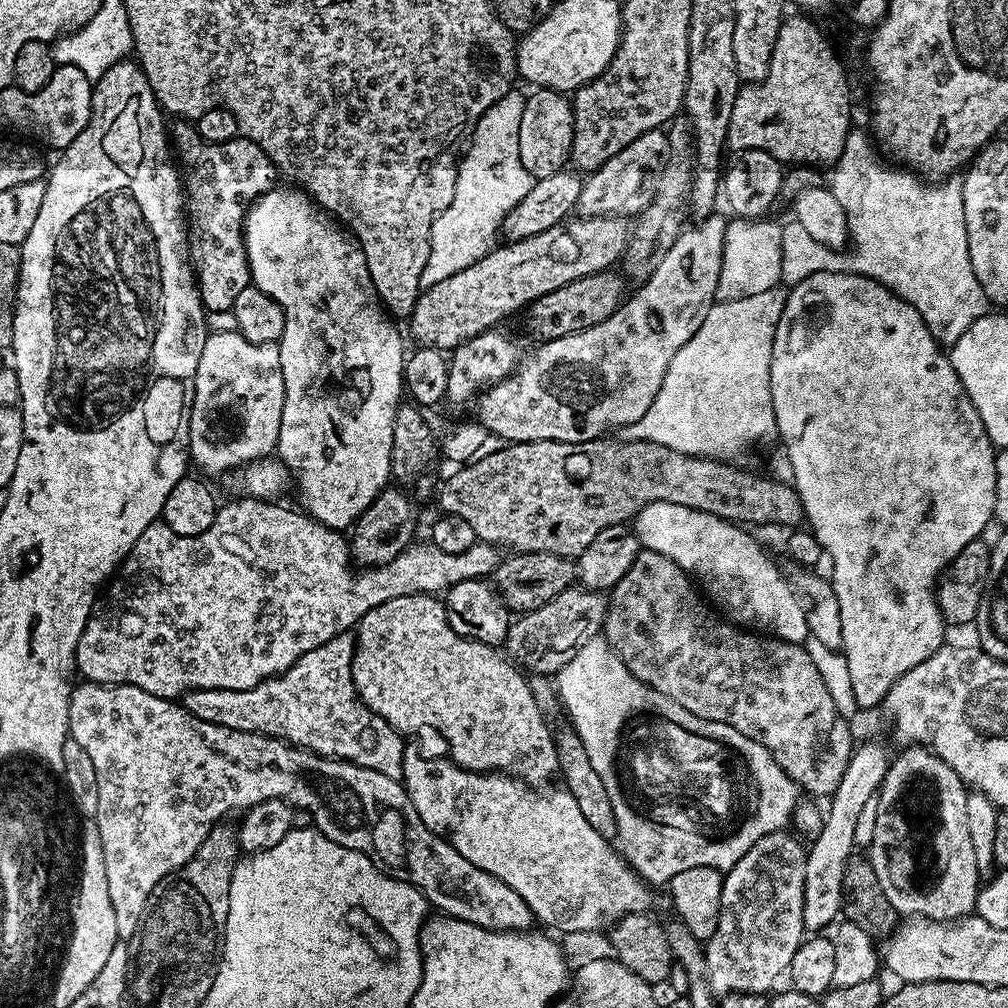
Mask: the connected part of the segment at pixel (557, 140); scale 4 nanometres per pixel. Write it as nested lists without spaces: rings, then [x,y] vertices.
[[[536,88],[533,93],[533,96],[529,95],[524,101],[522,126],[518,126],[518,154],[522,158],[522,166],[526,166],[528,173],[536,180],[541,180],[561,171],[569,163],[574,126],[572,125],[572,106],[565,93],[555,92],[553,88]]]

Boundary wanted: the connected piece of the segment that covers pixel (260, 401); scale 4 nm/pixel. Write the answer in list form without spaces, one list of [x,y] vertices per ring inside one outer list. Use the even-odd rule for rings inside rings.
[[[209,331],[204,337],[202,354],[192,391],[192,409],[188,423],[188,454],[193,465],[204,472],[232,472],[246,464],[271,457],[276,451],[278,430],[282,426],[282,362],[279,343],[246,342],[240,332]]]

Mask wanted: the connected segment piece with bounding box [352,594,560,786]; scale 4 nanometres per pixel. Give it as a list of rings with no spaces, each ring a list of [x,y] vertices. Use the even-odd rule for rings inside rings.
[[[435,595],[390,598],[390,602],[382,602],[382,606],[374,606],[374,610],[370,610],[363,616],[354,635],[356,637],[356,653],[352,659],[352,681],[356,687],[356,694],[371,712],[379,714],[397,732],[416,734],[422,726],[434,727],[439,734],[442,734],[443,738],[446,738],[452,763],[459,764],[462,768],[468,768],[471,772],[502,772],[505,776],[515,776],[516,779],[524,781],[529,786],[547,785],[549,783],[547,780],[559,773],[554,732],[553,729],[548,729],[549,721],[539,712],[538,705],[534,702],[529,677],[513,664],[499,647],[474,642],[470,638],[462,638],[458,634],[454,634],[444,605]]]

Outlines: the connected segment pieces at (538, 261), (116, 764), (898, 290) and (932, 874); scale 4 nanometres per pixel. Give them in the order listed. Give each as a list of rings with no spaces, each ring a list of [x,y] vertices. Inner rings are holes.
[[[577,215],[563,220],[558,226],[550,226],[550,230],[542,230],[542,234],[534,234],[534,238],[501,243],[478,262],[466,266],[466,270],[424,288],[411,316],[407,317],[407,335],[412,335],[421,348],[436,348],[439,352],[451,353],[462,342],[503,325],[500,323],[507,316],[512,316],[515,312],[523,313],[528,305],[542,298],[542,294],[550,294],[550,290],[558,290],[566,286],[566,282],[574,282],[578,278],[592,276],[595,272],[611,269],[615,265],[612,263],[615,260],[617,263],[623,257],[629,231],[629,221],[623,216]]]
[[[77,683],[72,689],[71,698],[68,699],[68,734],[70,739],[78,742],[78,746],[82,746],[82,750],[86,750],[90,763],[94,765],[94,778],[98,778],[98,810],[95,819],[98,826],[98,838],[102,838],[102,854],[106,858],[106,882],[110,885],[110,902],[114,902],[114,919],[118,925],[121,941],[128,942],[135,937],[136,928],[140,925],[140,915],[143,914],[144,905],[148,902],[148,895],[156,889],[158,882],[165,880],[172,872],[177,872],[192,857],[194,850],[198,850],[198,846],[202,846],[206,834],[210,834],[214,825],[228,818],[231,812],[243,813],[258,803],[266,802],[267,799],[284,800],[296,810],[305,808],[312,815],[311,823],[322,834],[326,834],[326,838],[330,838],[330,842],[338,842],[338,846],[358,850],[369,856],[375,864],[383,865],[389,873],[407,880],[428,899],[429,905],[433,909],[440,908],[436,910],[445,916],[452,916],[456,920],[465,920],[474,926],[482,926],[486,930],[495,932],[527,932],[533,927],[534,917],[530,906],[526,906],[526,902],[522,902],[522,898],[518,898],[518,894],[514,894],[514,890],[510,890],[510,886],[506,886],[506,882],[486,874],[486,870],[474,866],[474,862],[466,862],[466,858],[462,858],[462,854],[458,854],[458,850],[454,850],[454,846],[450,846],[438,834],[431,832],[422,822],[422,818],[418,818],[418,810],[414,810],[414,802],[410,802],[403,783],[378,770],[349,764],[346,760],[318,756],[306,748],[297,748],[295,744],[290,744],[279,736],[263,736],[260,732],[230,730],[221,724],[202,722],[202,718],[194,718],[194,714],[186,711],[183,703],[163,700],[160,696],[155,696],[138,686],[129,684]]]
[[[853,130],[848,133],[842,154],[830,168],[830,187],[834,198],[838,198],[838,206],[842,206],[846,214],[850,247],[847,250],[828,248],[822,242],[814,242],[814,238],[810,238],[810,234],[806,234],[800,224],[785,223],[782,228],[779,283],[791,286],[823,272],[852,272],[855,276],[868,276],[885,284],[907,304],[914,306],[914,310],[922,314],[922,322],[926,322],[937,344],[951,346],[958,342],[958,338],[962,338],[962,334],[966,334],[966,330],[970,330],[970,326],[974,326],[974,322],[978,322],[978,318],[987,316],[990,311],[990,302],[978,278],[974,278],[974,266],[970,266],[970,246],[966,238],[966,218],[962,206],[962,183],[956,178],[929,182],[911,170],[891,163],[883,164],[873,137],[865,132]]]
[[[908,746],[903,751],[897,760],[895,757],[889,763],[888,773],[874,800],[876,821],[872,824],[872,845],[866,851],[867,860],[878,874],[883,893],[901,917],[961,920],[963,916],[973,915],[976,894],[982,887],[974,846],[970,843],[970,830],[966,827],[969,789],[935,752],[923,746]]]

